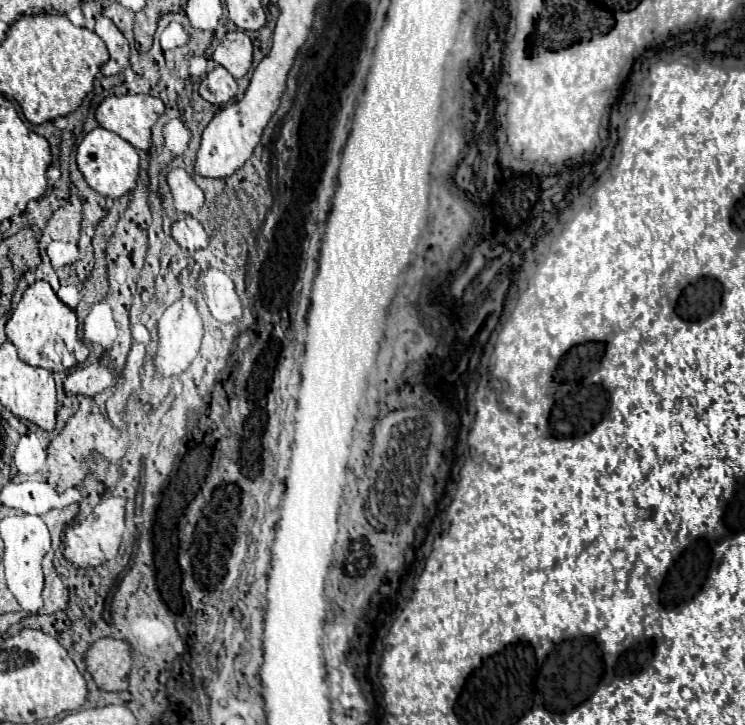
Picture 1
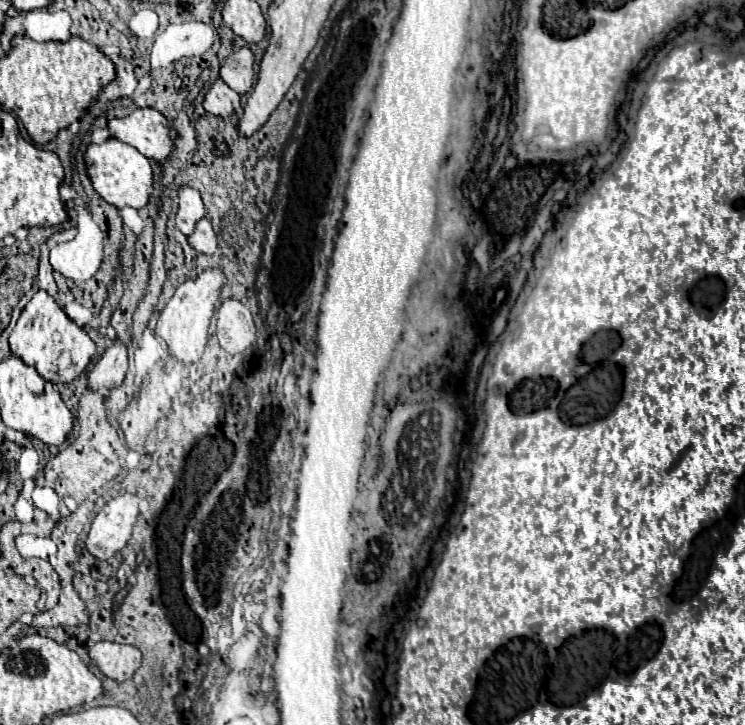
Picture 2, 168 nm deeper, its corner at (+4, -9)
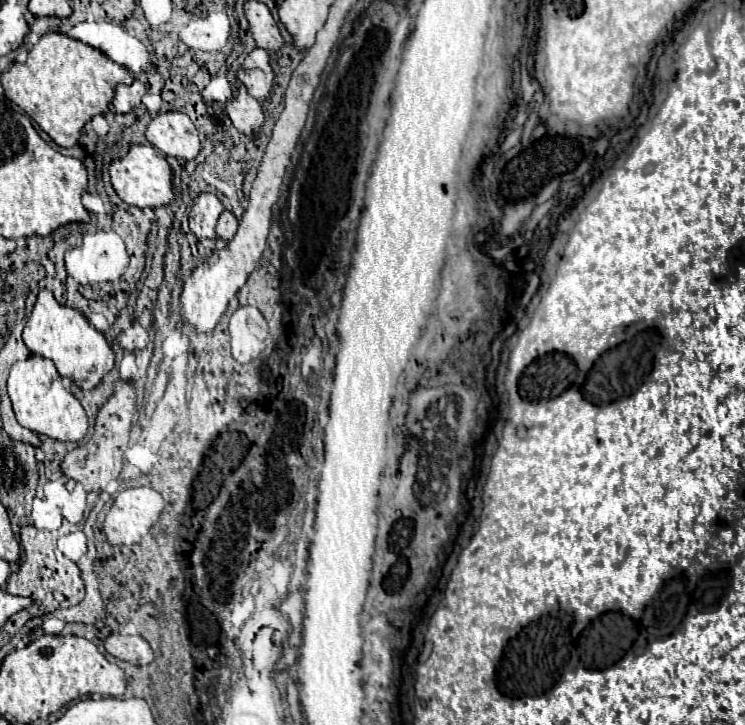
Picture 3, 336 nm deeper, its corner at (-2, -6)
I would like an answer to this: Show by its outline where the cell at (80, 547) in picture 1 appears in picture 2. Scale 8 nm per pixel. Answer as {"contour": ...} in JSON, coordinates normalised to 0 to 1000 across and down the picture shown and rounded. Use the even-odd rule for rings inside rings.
{"contour":[[[164,681],[150,687],[126,714],[115,742],[115,761],[129,772],[145,772],[161,761],[174,737],[177,723],[185,712],[188,687],[180,681]]]}

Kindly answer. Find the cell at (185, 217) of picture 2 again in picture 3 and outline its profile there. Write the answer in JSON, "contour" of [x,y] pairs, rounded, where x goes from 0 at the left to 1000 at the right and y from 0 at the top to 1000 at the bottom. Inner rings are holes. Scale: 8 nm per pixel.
{"contour":[[[271,266],[255,291],[255,316],[263,327],[290,330],[290,305],[301,283],[285,266]]]}

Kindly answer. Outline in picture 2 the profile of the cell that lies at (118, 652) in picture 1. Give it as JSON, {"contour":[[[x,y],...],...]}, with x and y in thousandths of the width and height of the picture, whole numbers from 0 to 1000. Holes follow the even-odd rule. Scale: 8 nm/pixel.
{"contour":[[[132,886],[118,897],[129,921],[156,941],[169,941],[188,921],[191,902],[183,891],[158,886]]]}

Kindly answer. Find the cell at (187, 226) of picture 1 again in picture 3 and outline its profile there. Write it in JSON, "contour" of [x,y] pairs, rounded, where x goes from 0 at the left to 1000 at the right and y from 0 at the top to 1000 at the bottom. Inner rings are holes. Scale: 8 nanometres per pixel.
{"contour":[[[301,291],[301,294],[295,297],[295,302],[293,302],[293,313],[290,313],[293,327],[295,327],[295,330],[303,330],[303,332],[309,332],[309,330],[317,324],[319,308],[322,308],[322,305],[319,305],[319,299],[317,299],[314,294]]]}

